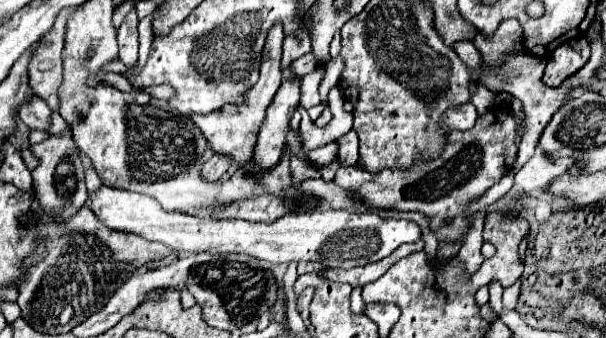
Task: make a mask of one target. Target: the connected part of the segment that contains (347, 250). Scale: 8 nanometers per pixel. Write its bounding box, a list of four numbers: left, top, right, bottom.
[92,186,422,268]

